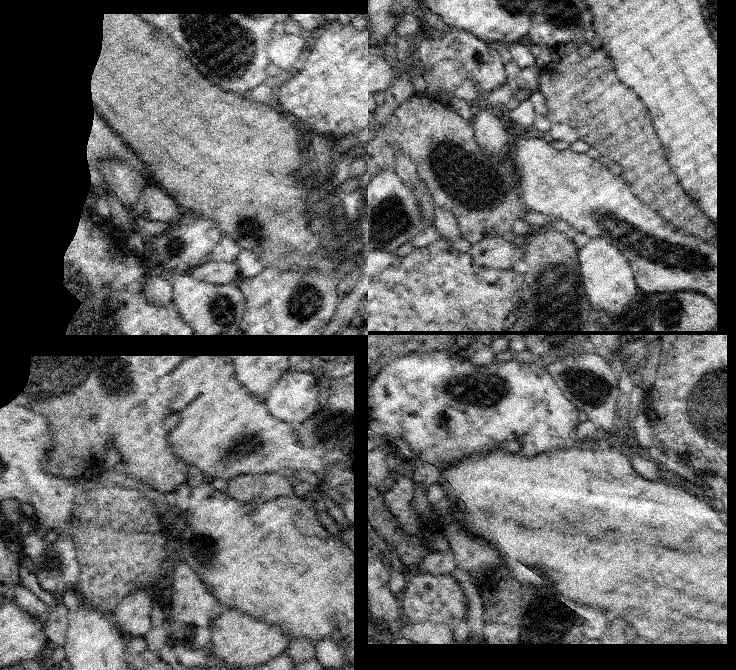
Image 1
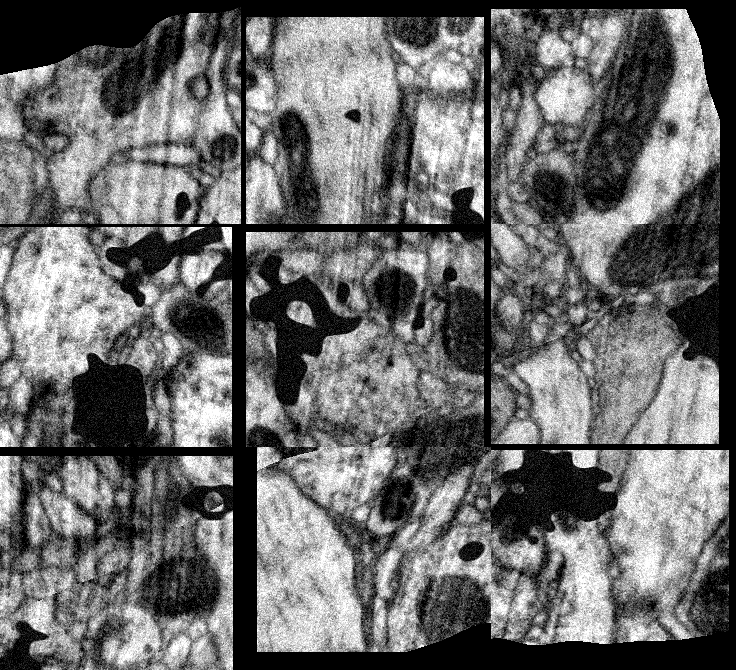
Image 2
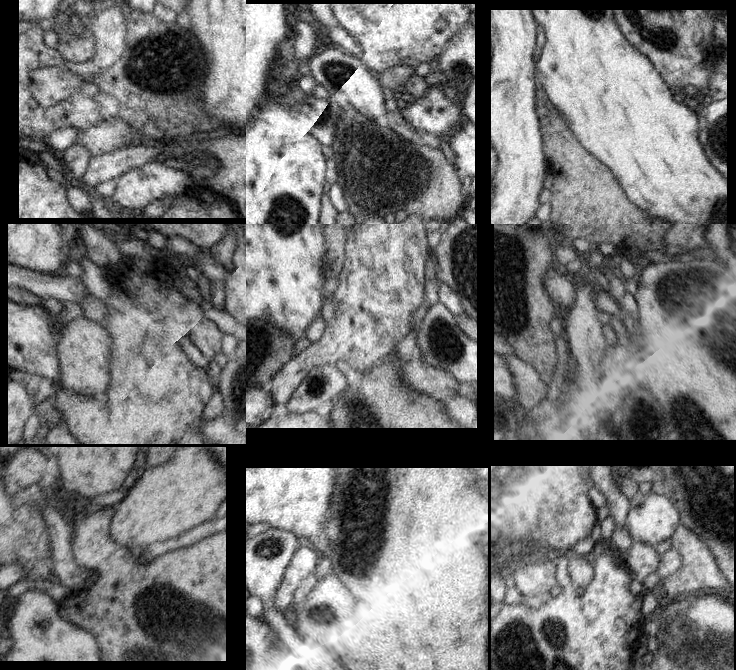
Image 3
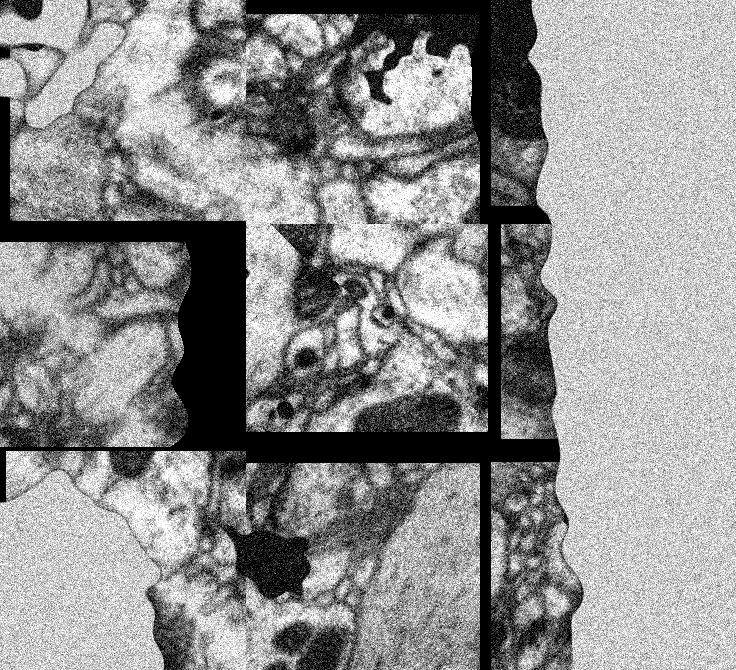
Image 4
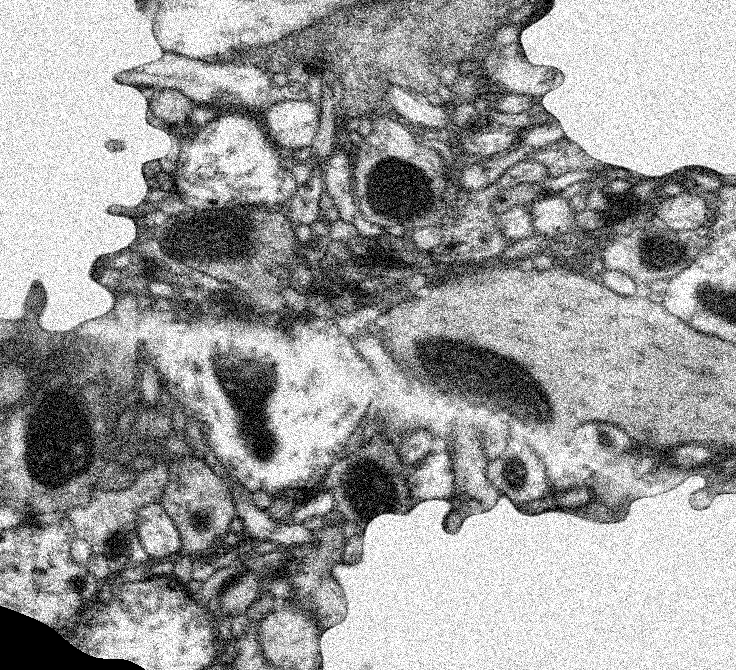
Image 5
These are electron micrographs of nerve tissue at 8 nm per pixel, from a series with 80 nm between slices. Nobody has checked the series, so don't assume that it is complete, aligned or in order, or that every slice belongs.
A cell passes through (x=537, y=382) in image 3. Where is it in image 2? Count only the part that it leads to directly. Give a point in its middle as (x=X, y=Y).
(x=441, y=252)

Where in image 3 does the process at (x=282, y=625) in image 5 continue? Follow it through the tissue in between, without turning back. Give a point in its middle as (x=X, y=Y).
(x=81, y=358)

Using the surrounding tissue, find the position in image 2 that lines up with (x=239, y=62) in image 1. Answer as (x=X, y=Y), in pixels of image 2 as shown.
(x=410, y=32)

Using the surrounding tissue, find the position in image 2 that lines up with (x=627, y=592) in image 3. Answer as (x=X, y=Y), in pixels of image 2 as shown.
(x=533, y=27)

